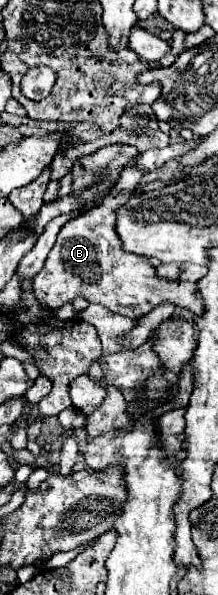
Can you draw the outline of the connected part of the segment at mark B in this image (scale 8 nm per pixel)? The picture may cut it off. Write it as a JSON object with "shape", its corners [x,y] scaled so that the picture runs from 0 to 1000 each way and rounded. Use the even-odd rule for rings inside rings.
{"shape":[[[583,282],[555,292],[528,326],[491,329],[463,346],[344,363],[280,383],[188,461],[151,467],[151,494],[179,514],[261,521],[317,511],[335,501],[381,497],[427,511],[463,511],[491,521],[592,534],[638,534],[693,524],[748,504],[775,504],[867,521],[922,521],[922,497],[904,494],[894,477],[821,471],[757,474],[720,467],[711,450],[674,434],[592,427],[555,417],[555,403],[528,390],[528,350],[564,346],[592,336],[601,319],[647,306],[647,296],[647,286]]]}

